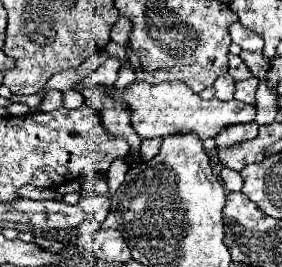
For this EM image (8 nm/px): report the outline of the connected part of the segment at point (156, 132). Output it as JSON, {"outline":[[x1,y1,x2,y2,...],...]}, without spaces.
{"outline":[[131,83,123,89,109,87,107,95,115,101,123,101,127,109,131,111,131,125,137,131,141,139,147,137,161,137,161,135,175,135,179,131,197,131,201,139,215,137,225,125,233,123,251,123,255,119,255,107,249,103,239,103,239,101,219,101,219,99,209,99,203,101,197,93,193,93,187,85,183,83,159,83,159,85,149,85,149,83]]}

